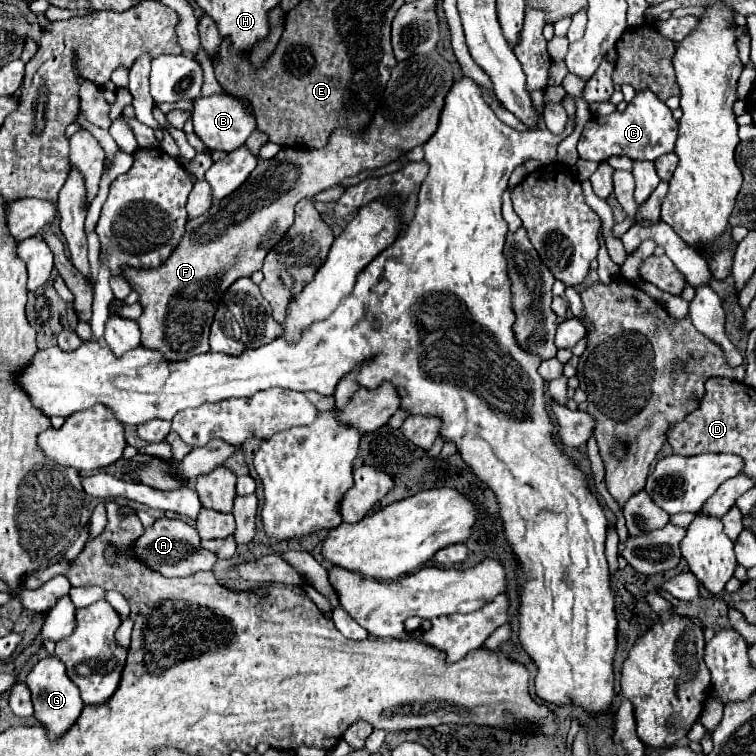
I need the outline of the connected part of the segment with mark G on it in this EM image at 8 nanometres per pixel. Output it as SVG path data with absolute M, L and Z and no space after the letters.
M47 657L47 659L41 659L37 665L33 665L31 673L25 679L25 685L29 687L31 697L33 697L35 717L47 727L51 739L61 737L77 721L77 717L83 711L83 701L79 697L79 689L75 687L73 681L69 681L63 661L59 661L57 657Z

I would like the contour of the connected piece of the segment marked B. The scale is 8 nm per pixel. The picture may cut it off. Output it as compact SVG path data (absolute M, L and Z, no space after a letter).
M217 93L217 95L195 99L191 117L193 117L195 133L205 143L205 147L211 151L223 149L227 153L237 149L239 145L243 145L249 139L249 135L255 131L255 125L257 125L255 113L247 107L247 103L241 97L233 97L227 93Z

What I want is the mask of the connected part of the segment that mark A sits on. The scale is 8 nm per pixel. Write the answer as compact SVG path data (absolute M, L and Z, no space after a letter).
M157 519L151 527L145 527L145 533L131 545L131 553L149 569L161 573L163 577L189 577L197 571L211 571L217 563L217 557L201 547L197 529L187 525L181 519Z

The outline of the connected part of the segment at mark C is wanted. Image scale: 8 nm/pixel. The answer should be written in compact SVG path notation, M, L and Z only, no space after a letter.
M651 89L637 91L633 101L627 105L623 113L599 117L592 115L587 121L583 135L579 139L577 151L581 159L603 163L613 155L627 155L631 159L647 159L655 161L657 157L671 153L677 141L677 129L679 123L673 119L671 109L651 93Z

